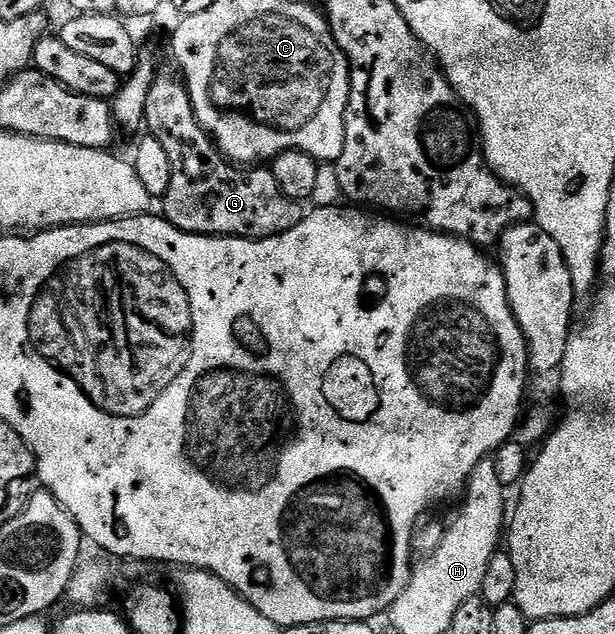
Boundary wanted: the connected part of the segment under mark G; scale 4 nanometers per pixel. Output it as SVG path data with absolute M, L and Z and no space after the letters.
M157 73L156 79L152 81L150 96L146 96L144 109L144 126L147 133L154 140L158 140L158 144L162 144L162 149L170 160L170 186L166 188L162 199L163 217L167 218L171 226L187 234L206 234L218 238L272 238L297 226L304 219L305 207L280 192L278 180L274 180L271 169L260 164L245 168L228 161L220 153L212 137L198 124L188 89L183 81L173 74Z

